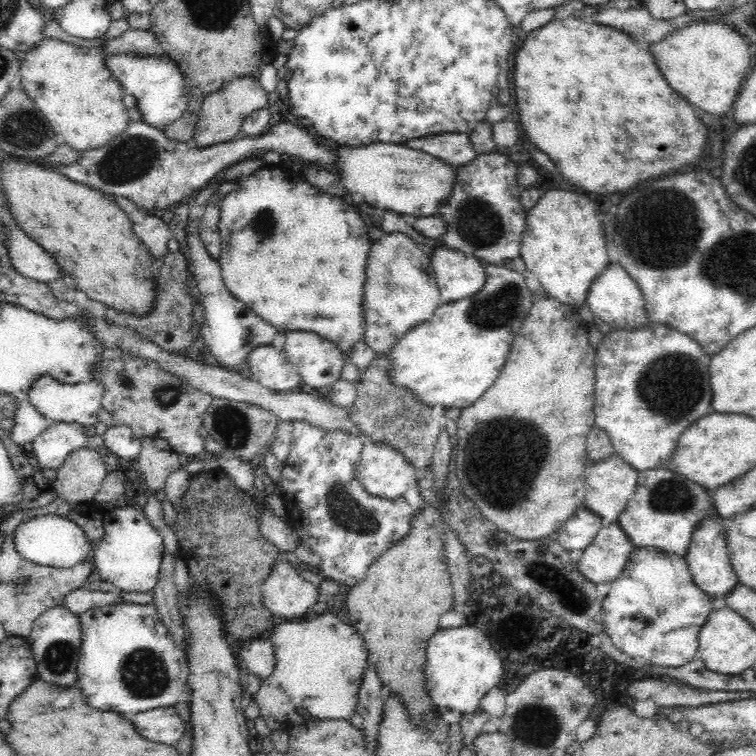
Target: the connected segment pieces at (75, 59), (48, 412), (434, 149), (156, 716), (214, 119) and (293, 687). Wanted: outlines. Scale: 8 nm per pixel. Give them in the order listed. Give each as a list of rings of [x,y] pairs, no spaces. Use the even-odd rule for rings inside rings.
[[[46,37],[25,52],[19,66],[20,88],[46,116],[56,135],[74,150],[100,148],[126,130],[129,119],[123,103],[124,88],[106,67],[100,48],[79,47]]]
[[[40,374],[30,384],[29,399],[50,422],[78,423],[87,428],[99,422],[99,412],[104,395],[105,386],[96,378],[80,384],[62,384],[51,376]]]
[[[440,133],[405,142],[408,148],[424,151],[450,166],[465,165],[477,155],[467,133]]]
[[[174,707],[154,708],[150,712],[134,714],[134,728],[150,742],[176,746],[182,735],[189,731],[188,724],[180,719]]]
[[[251,75],[236,78],[204,99],[199,119],[195,124],[193,143],[199,148],[206,148],[206,146],[232,140],[239,136],[242,123],[250,114],[274,103],[273,96],[263,89],[258,79],[254,79]]]
[[[334,611],[318,615],[303,622],[278,620],[271,637],[274,652],[274,674],[262,680],[260,689],[252,695],[260,707],[260,714],[270,730],[287,733],[294,725],[315,720],[349,720],[355,713],[358,688],[362,684],[362,672],[370,659],[369,650],[358,631]]]

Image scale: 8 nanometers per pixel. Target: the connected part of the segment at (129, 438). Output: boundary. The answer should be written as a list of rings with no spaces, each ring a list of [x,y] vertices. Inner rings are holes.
[[[128,426],[110,427],[101,438],[102,451],[112,454],[112,458],[135,460],[142,448],[142,440],[136,439]]]

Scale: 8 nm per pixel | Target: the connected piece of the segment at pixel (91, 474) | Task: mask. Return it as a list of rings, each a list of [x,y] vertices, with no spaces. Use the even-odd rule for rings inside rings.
[[[85,446],[70,452],[57,472],[54,490],[70,504],[91,502],[108,474],[104,456],[98,454],[96,446],[91,449]]]

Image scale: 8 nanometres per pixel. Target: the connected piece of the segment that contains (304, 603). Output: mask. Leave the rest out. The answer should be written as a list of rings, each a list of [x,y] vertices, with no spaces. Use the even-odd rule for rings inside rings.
[[[279,555],[261,586],[263,605],[278,618],[296,618],[319,601],[318,587],[299,575],[299,570]]]

